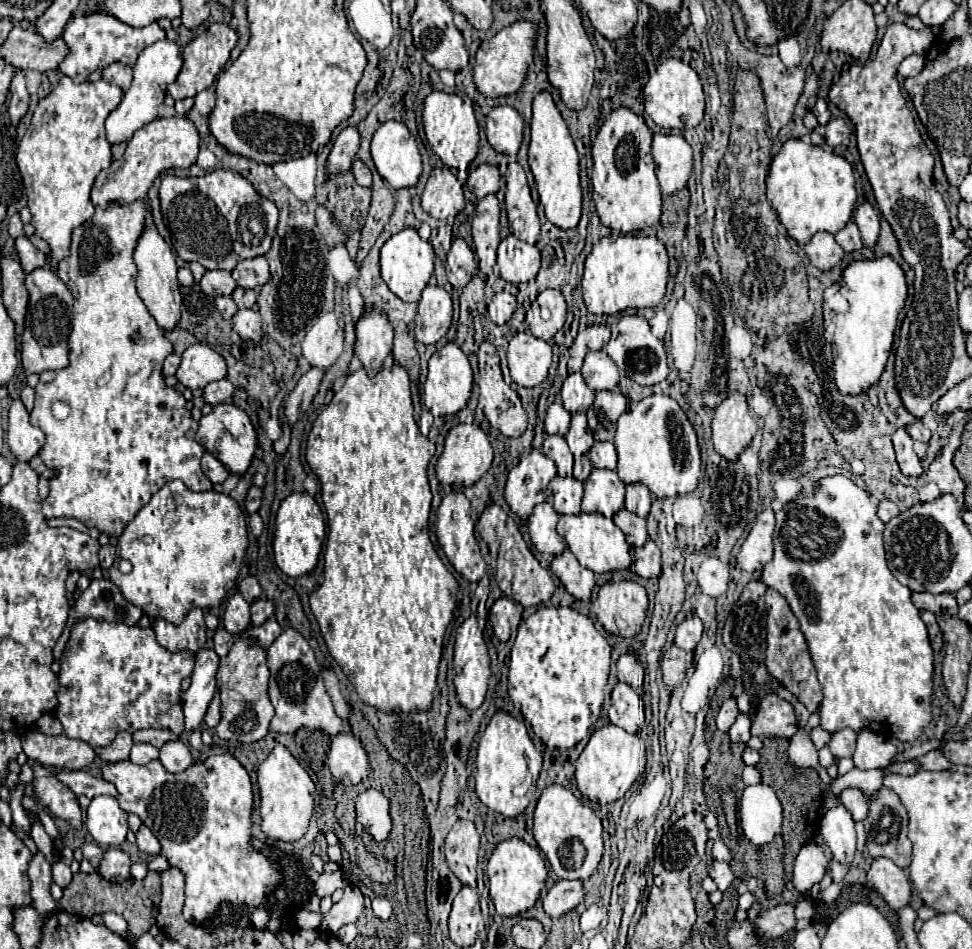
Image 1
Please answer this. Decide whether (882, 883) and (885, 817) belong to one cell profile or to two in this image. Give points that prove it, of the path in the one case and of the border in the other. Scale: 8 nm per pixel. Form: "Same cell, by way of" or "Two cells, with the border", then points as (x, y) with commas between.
Two cells, with the border (872, 859), (879, 858), (880, 856), (885, 856), (886, 858), (892, 860), (892, 862), (894, 862), (896, 866), (908, 870)

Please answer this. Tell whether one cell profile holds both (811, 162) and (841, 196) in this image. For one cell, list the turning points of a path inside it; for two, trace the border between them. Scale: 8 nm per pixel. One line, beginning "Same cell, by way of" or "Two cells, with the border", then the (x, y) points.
Same cell, by way of (821, 178)

